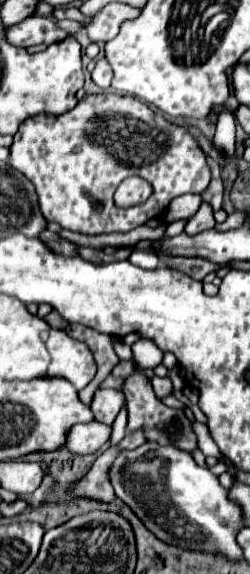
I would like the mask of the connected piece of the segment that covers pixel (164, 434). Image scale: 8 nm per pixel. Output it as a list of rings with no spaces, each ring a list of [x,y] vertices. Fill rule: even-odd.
[[[134,371],[134,375],[130,379],[126,379],[126,385],[122,387],[122,393],[126,395],[126,405],[130,407],[130,417],[128,417],[128,427],[126,427],[128,433],[144,431],[146,441],[154,441],[158,445],[172,445],[172,447],[176,447],[180,451],[186,451],[186,453],[192,453],[194,449],[198,449],[198,437],[194,433],[192,421],[184,415],[182,409],[166,407],[154,395],[152,385],[140,373]]]

